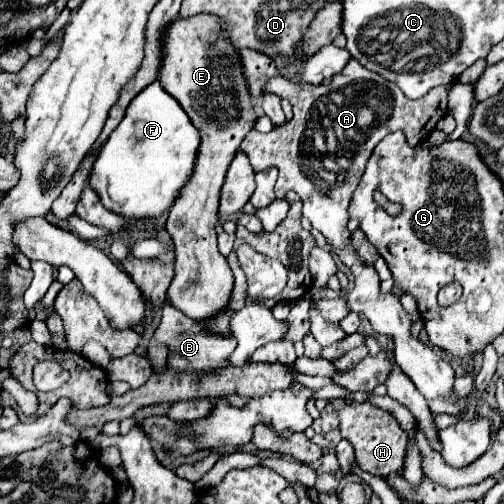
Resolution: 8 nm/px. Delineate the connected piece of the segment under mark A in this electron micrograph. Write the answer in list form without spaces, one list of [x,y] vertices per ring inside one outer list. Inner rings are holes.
[[[352,59],[340,73],[336,73],[330,79],[330,83],[308,85],[308,89],[304,89],[304,85],[296,85],[294,117],[274,127],[270,133],[258,133],[258,131],[248,133],[240,149],[250,157],[254,171],[262,171],[266,167],[278,167],[280,175],[274,189],[276,197],[284,197],[286,191],[296,191],[304,203],[304,217],[312,223],[312,227],[318,229],[334,247],[346,247],[350,239],[350,231],[346,229],[348,223],[346,209],[374,147],[388,133],[398,129],[404,131],[410,145],[418,145],[432,133],[436,121],[446,113],[446,103],[448,103],[446,85],[432,89],[430,93],[424,95],[424,99],[408,99],[404,97],[398,85],[384,81],[384,77],[364,69],[356,59]]]

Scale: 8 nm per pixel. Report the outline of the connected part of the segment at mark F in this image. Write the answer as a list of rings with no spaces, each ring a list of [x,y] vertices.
[[[154,81],[152,85],[148,85],[148,89],[142,89],[142,93],[132,99],[124,119],[110,133],[108,141],[100,149],[98,159],[92,167],[90,187],[98,193],[104,207],[122,217],[158,219],[172,207],[180,189],[188,183],[188,177],[192,175],[192,169],[196,165],[196,153],[200,145],[198,141],[200,135],[196,127],[190,123],[190,117],[184,113],[180,103],[174,97],[170,97],[170,93],[164,93],[164,87],[158,81]]]

